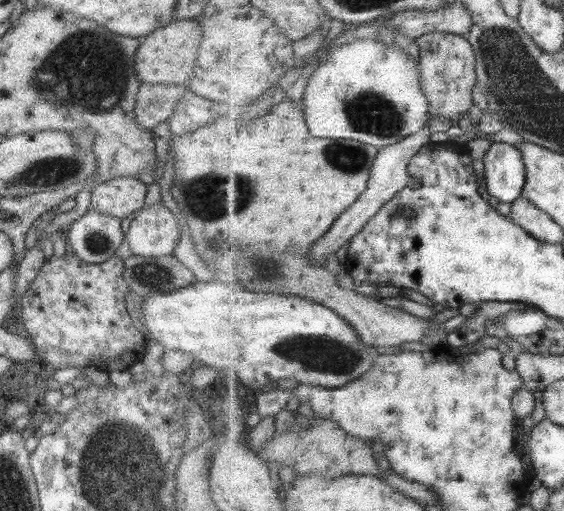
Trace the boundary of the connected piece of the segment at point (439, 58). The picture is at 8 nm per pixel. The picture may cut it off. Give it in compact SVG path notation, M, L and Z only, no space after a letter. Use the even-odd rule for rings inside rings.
M425 34L417 39L422 51L421 79L427 98L431 101L431 113L435 117L457 124L465 113L475 107L475 87L478 86L477 52L470 38L463 34Z

